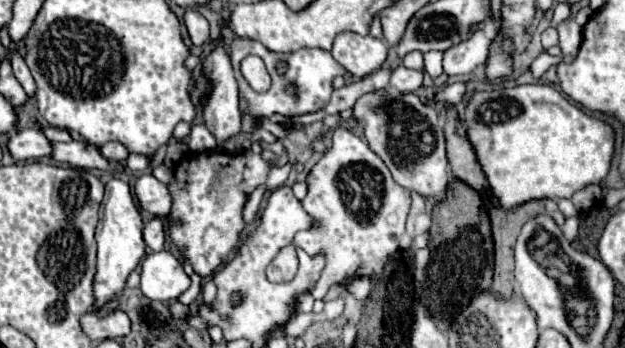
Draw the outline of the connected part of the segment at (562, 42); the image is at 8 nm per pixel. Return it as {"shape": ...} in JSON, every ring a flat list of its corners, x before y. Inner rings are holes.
{"shape":[[567,18,557,26,557,32,559,32,559,46,563,50,565,62,573,60,583,42,583,28,573,18]]}

